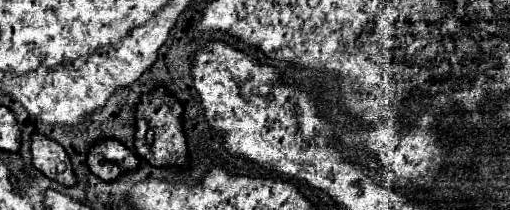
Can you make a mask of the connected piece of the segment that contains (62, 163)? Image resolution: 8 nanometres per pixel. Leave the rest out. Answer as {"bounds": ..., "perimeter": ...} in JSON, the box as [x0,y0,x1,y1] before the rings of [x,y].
{"bounds":[32,133,76,187],"perimeter":[[[38,133],[32,137],[32,163],[48,179],[54,179],[66,187],[76,183],[70,157],[66,155],[64,147]]]}

